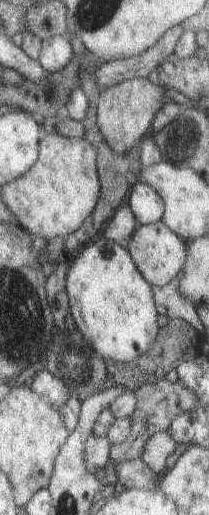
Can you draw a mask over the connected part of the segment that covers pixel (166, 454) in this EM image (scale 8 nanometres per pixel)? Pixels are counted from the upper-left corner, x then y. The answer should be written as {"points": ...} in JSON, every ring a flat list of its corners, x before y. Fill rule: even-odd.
{"points":[[166,431,152,439,144,458,152,469,156,469,160,474,166,474,182,451,183,446,176,440,176,437]]}

